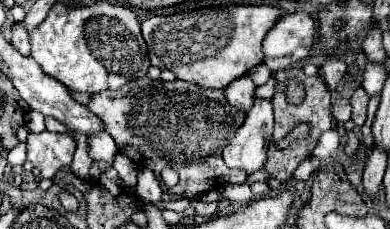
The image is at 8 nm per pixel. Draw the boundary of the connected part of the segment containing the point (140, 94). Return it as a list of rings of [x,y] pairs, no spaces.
[[[143,76],[119,90],[93,94],[87,108],[101,118],[119,152],[137,166],[153,170],[155,176],[165,166],[175,168],[179,172],[179,184],[171,190],[173,194],[201,196],[227,184],[233,176],[221,152],[243,124],[245,114],[225,100],[223,90],[211,90],[183,80],[163,82]]]

